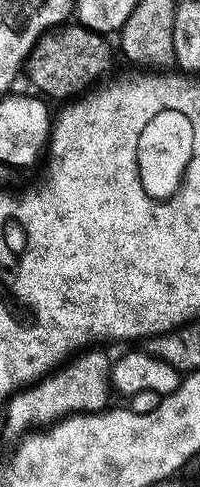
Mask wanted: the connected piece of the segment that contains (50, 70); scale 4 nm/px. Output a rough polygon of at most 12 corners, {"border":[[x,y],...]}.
{"border":[[80,24],[46,34],[32,89],[61,103],[114,73],[115,46]]}

